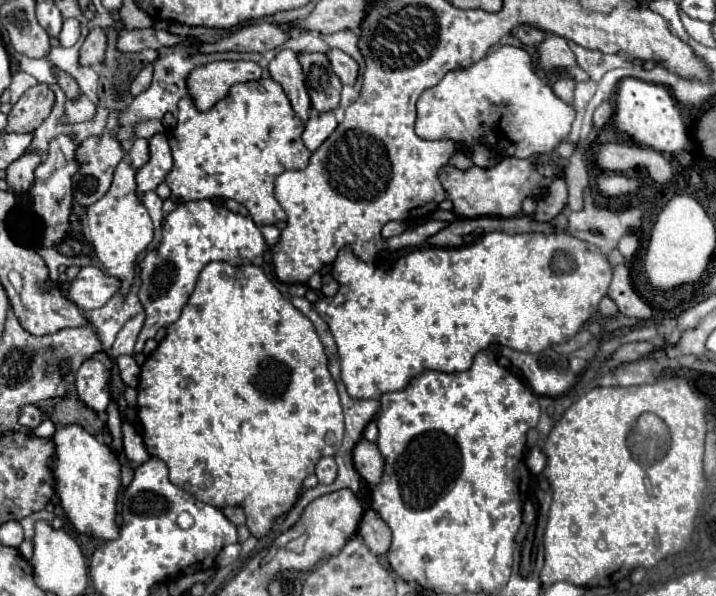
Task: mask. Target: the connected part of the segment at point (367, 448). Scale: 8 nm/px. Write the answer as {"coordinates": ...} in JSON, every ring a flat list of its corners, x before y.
{"coordinates":[[362,438,362,442,354,448,354,466,370,486,380,484,384,474,384,458,376,444]]}

